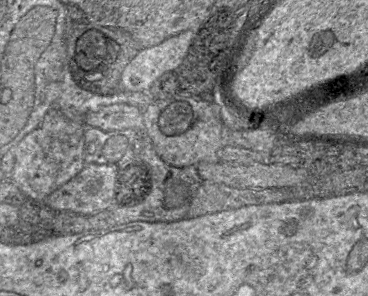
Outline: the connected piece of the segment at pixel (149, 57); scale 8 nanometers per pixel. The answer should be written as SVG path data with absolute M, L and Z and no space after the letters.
M186 30L155 46L142 48L124 68L119 90L148 92L160 76L175 71L182 64L196 38L196 32Z

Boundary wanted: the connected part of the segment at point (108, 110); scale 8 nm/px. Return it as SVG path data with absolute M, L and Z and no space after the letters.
M113 104L84 116L85 127L103 131L143 130L143 109L126 104Z

